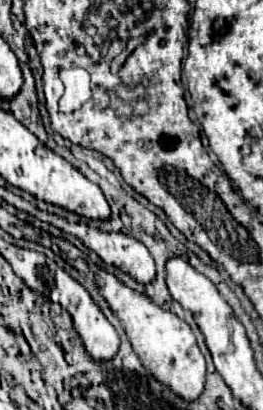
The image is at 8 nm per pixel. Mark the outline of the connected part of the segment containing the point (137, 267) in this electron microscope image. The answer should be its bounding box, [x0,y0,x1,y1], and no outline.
[47,214,155,284]

